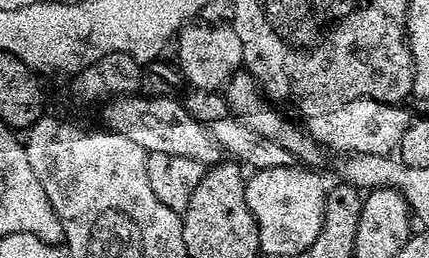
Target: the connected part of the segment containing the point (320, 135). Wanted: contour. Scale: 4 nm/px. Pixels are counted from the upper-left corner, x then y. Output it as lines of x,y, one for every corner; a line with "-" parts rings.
358,98
344,106
335,106
318,112
308,125
310,134
327,150
335,150
338,156
356,154
393,155
398,149
404,132
408,132
412,114
402,104
375,102
372,98

